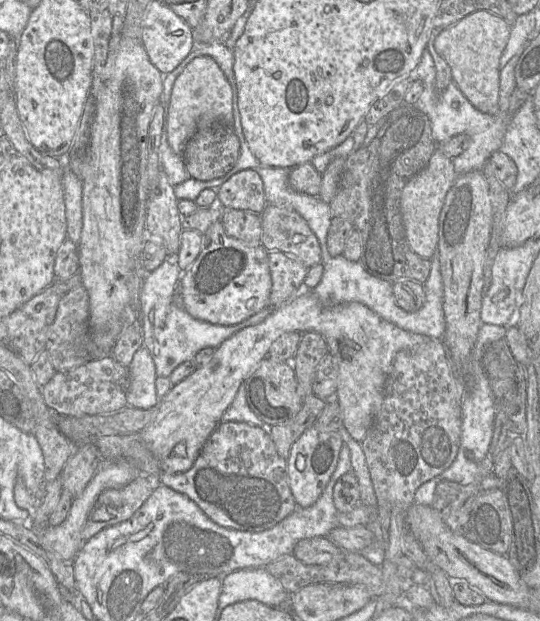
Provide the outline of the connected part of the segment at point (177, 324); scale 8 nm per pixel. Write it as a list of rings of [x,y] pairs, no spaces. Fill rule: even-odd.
[[[168,257],[157,269],[146,274],[139,295],[139,310],[141,313],[139,320],[143,329],[143,346],[148,347],[152,353],[159,349],[158,353],[161,358],[170,361],[167,367],[192,359],[203,348],[216,349],[236,332],[261,323],[276,309],[267,307],[241,323],[230,326],[215,325],[195,319],[184,307],[180,286],[182,274],[183,272],[176,265],[174,257]]]

